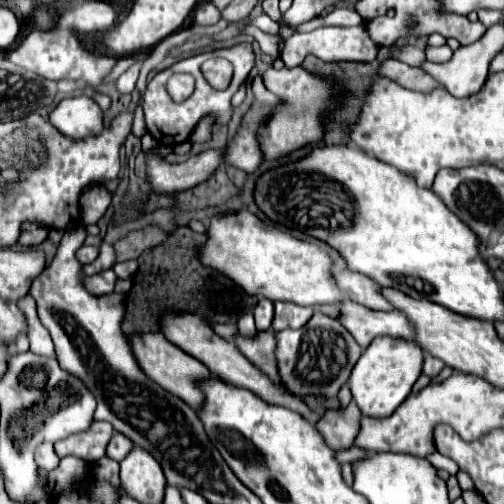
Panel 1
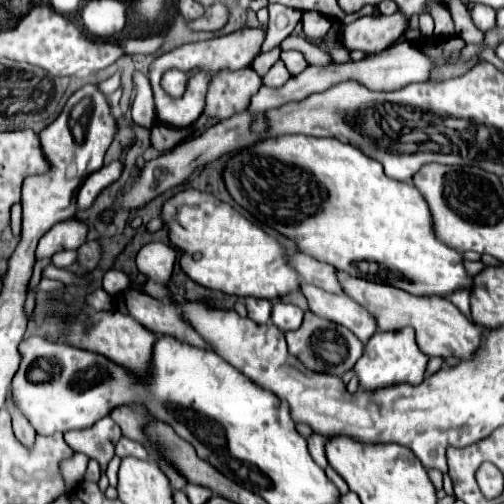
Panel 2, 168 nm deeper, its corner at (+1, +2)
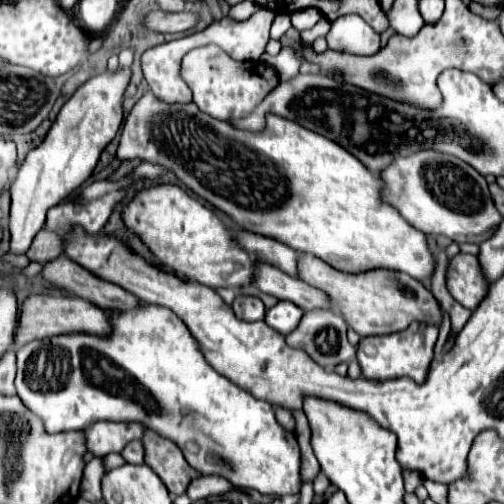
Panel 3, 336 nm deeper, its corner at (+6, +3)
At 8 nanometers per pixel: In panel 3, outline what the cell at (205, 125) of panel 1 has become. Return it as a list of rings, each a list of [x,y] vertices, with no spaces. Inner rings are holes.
[[[146,92],[124,118],[118,160],[140,158],[166,166],[186,188],[230,216],[242,228],[276,238],[278,242],[308,252],[342,272],[364,272],[372,268],[402,270],[416,280],[426,280],[434,272],[434,258],[428,250],[426,236],[410,226],[392,206],[380,200],[380,180],[358,158],[336,142],[314,134],[276,114],[266,114],[266,130],[250,134],[234,130],[230,122],[202,114],[194,102],[168,106]]]

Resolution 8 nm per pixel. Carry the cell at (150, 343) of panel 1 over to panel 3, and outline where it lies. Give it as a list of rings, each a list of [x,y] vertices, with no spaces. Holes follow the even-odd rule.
[[[30,294],[22,302],[22,312],[18,316],[18,326],[14,330],[14,346],[24,346],[26,342],[48,338],[56,334],[70,334],[70,332],[88,332],[104,336],[110,332],[106,312],[92,302],[78,298],[78,296],[52,296],[52,294]]]

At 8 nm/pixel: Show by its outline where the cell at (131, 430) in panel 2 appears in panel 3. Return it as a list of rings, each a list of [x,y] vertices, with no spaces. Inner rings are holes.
[[[146,430],[142,444],[146,448],[146,464],[160,476],[172,498],[184,494],[188,484],[200,476],[200,472],[186,462],[178,446],[154,430]]]

